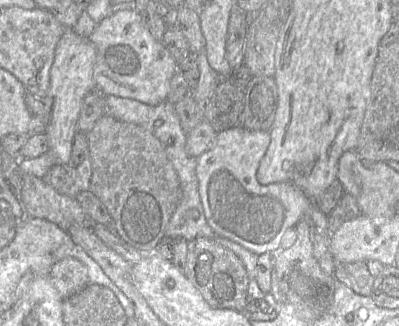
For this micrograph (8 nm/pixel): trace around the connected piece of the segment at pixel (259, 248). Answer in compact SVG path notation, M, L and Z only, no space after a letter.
M242 125L234 128L223 130L217 133L216 142L212 149L203 153L197 158L196 175L198 179L198 191L203 205L205 217L208 224L218 236L230 239L257 255L264 254L265 252L273 252L281 248L281 241L290 227L295 227L296 224L304 218L312 208L312 201L306 196L298 187L286 182L272 183L269 185L262 185L257 180L257 170L259 164L264 157L271 141L270 131L250 131L245 129Z

